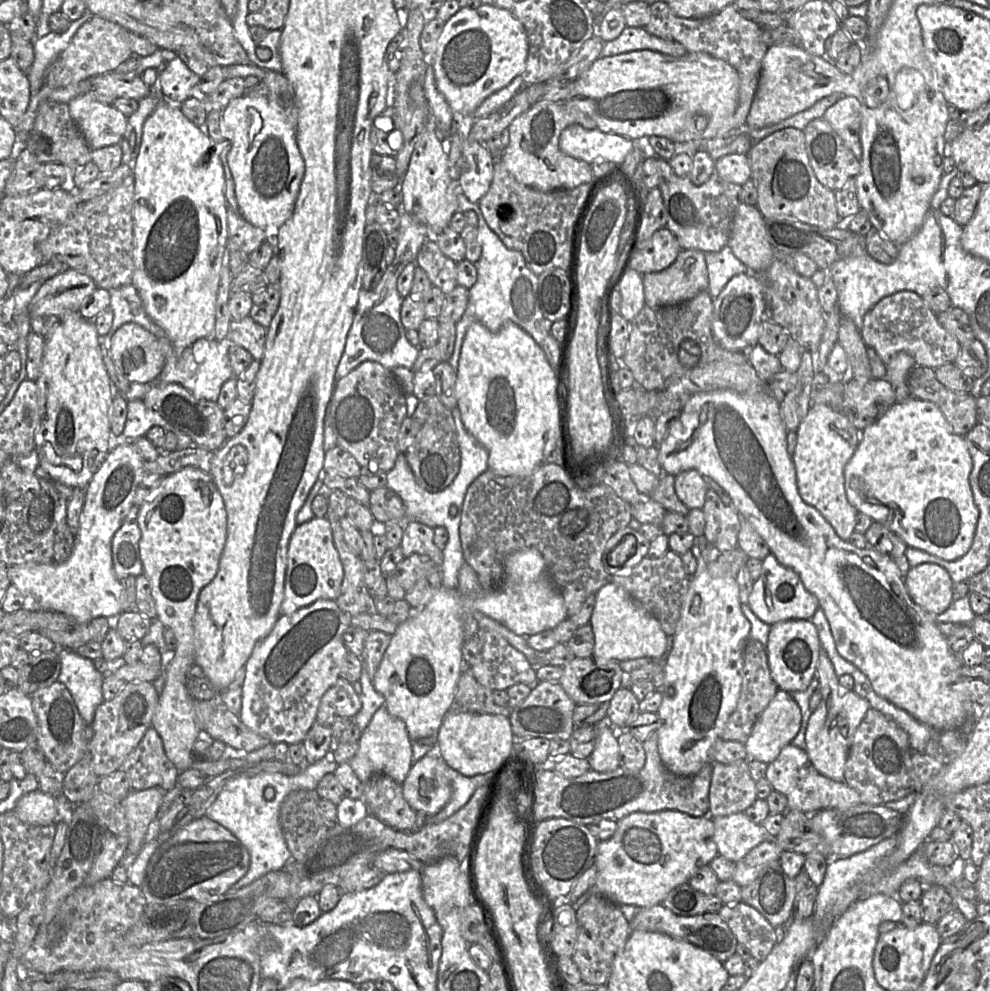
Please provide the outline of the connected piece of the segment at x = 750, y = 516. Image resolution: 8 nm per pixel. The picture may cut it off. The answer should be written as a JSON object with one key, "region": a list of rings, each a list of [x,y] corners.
{"region":[[[716,390],[693,395],[681,409],[680,416],[673,422],[662,443],[657,447],[659,463],[663,472],[673,476],[686,470],[697,470],[704,477],[709,477],[720,485],[730,496],[733,507],[745,518],[767,543],[770,553],[785,567],[793,569],[800,577],[805,588],[815,595],[819,608],[824,611],[828,620],[837,652],[847,661],[860,669],[870,680],[873,690],[882,698],[905,710],[915,719],[930,726],[934,731],[963,730],[971,719],[974,719],[974,704],[963,694],[952,689],[959,677],[963,664],[960,656],[954,654],[935,621],[935,615],[923,610],[909,596],[904,577],[901,575],[894,558],[888,553],[881,553],[870,547],[857,548],[848,541],[842,540],[821,513],[803,501],[798,492],[796,470],[787,450],[787,430],[779,410],[779,396],[770,392],[758,392],[753,395],[740,394],[732,390]]]}

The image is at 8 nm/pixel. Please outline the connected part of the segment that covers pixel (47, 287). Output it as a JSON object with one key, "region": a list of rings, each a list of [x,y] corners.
{"region":[[[68,269],[45,281],[27,307],[30,318],[38,316],[55,316],[59,320],[66,314],[79,312],[83,301],[89,297],[97,286],[92,278],[75,269]]]}

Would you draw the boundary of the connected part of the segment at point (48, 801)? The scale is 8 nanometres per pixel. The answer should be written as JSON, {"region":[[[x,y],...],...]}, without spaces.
{"region":[[[39,789],[23,795],[13,810],[21,821],[28,824],[49,825],[58,822],[55,797]]]}

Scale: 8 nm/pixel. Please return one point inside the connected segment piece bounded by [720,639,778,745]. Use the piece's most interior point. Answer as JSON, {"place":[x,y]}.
{"place":[758,688]}

